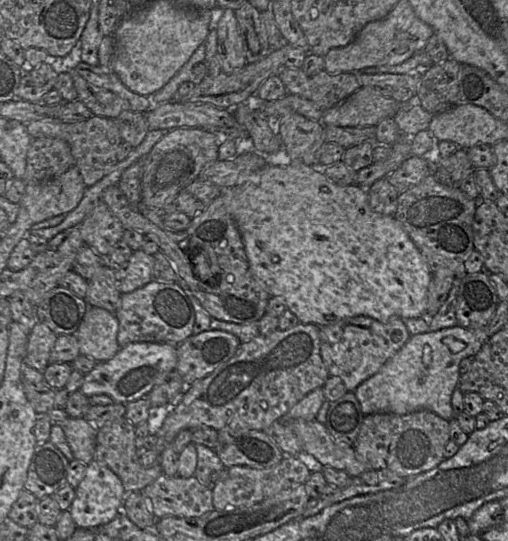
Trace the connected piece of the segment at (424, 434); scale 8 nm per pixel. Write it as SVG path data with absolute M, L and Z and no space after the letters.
M419 409L404 415L374 413L364 416L353 448L359 459L367 464L369 469L388 469L401 477L412 478L431 470L444 460L443 453L449 439L449 421L429 410Z

